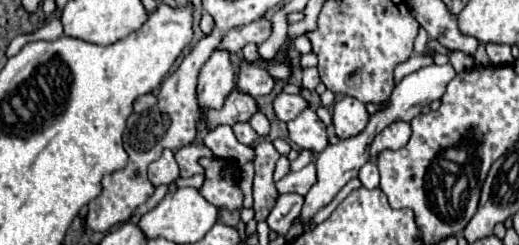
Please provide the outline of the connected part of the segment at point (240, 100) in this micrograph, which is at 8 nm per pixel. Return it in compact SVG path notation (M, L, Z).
M234 89L220 111L208 111L206 123L208 123L208 129L214 129L216 125L234 125L240 121L246 123L256 111L260 111L258 101Z

